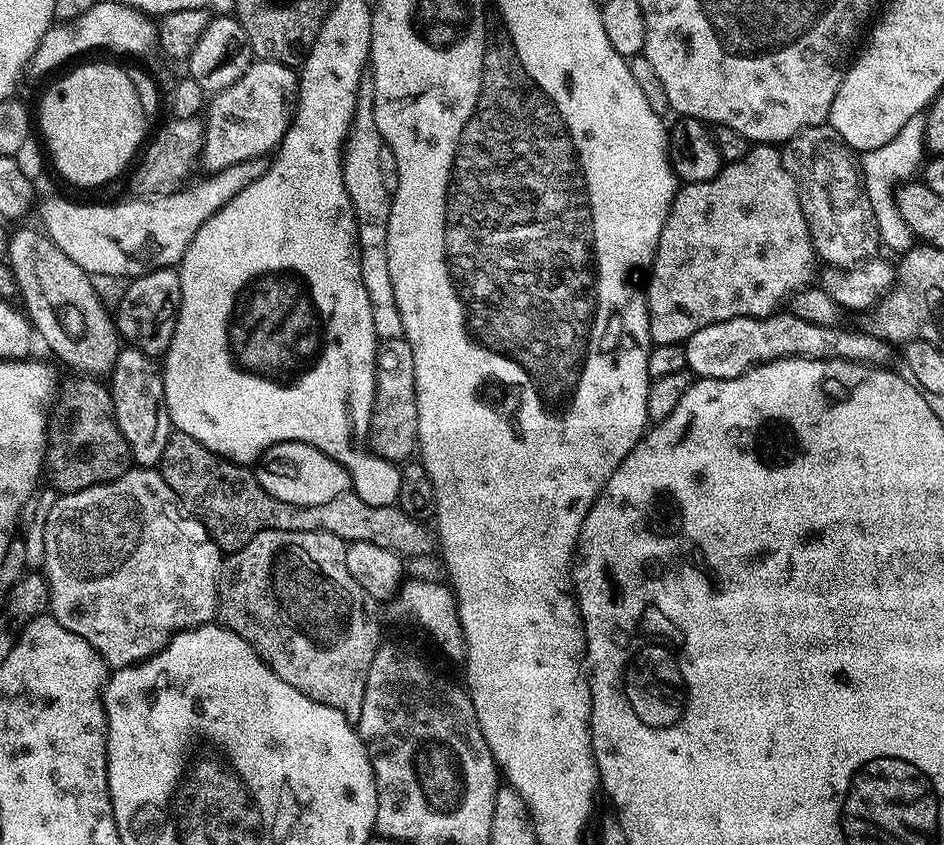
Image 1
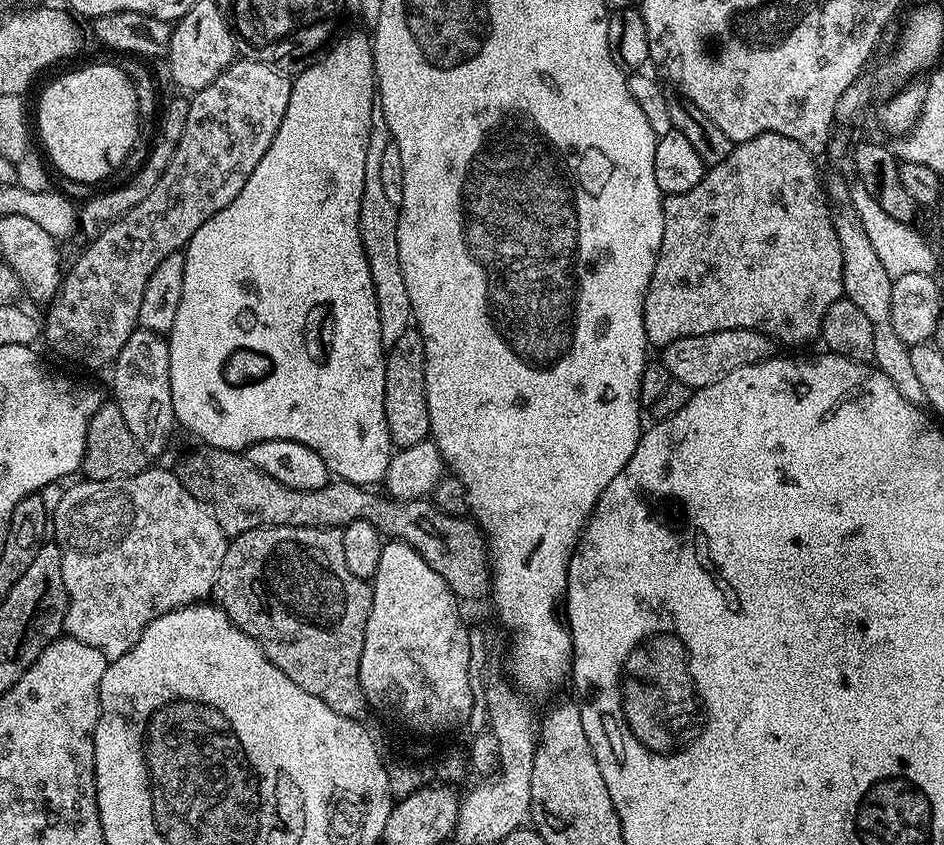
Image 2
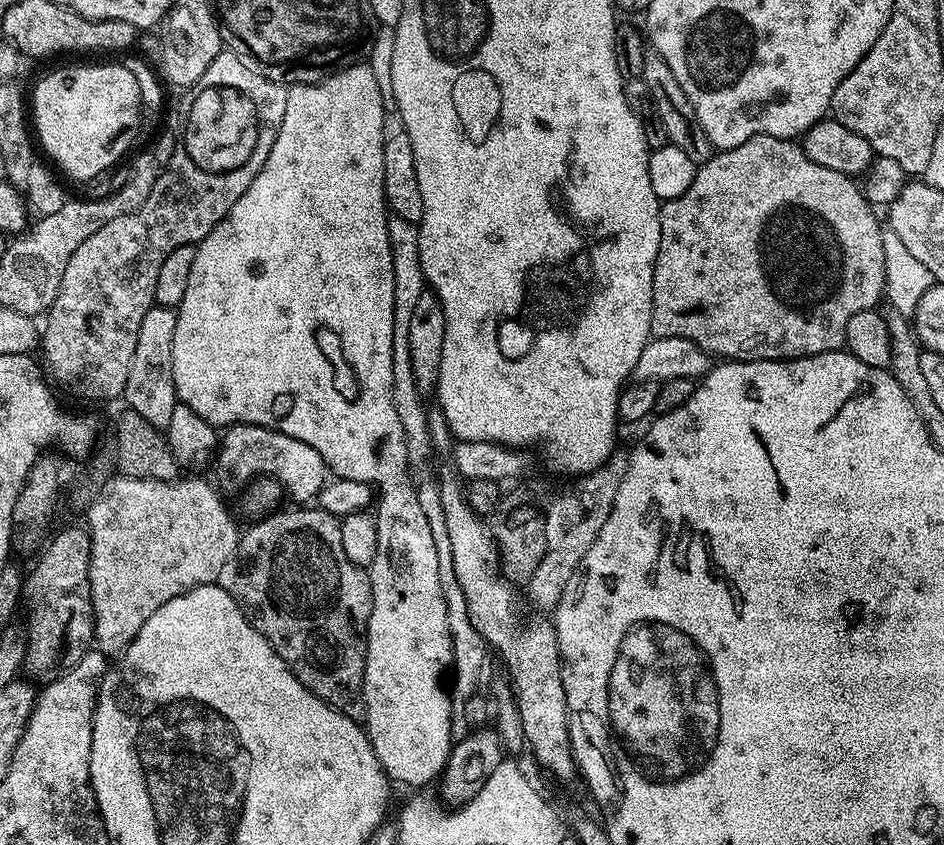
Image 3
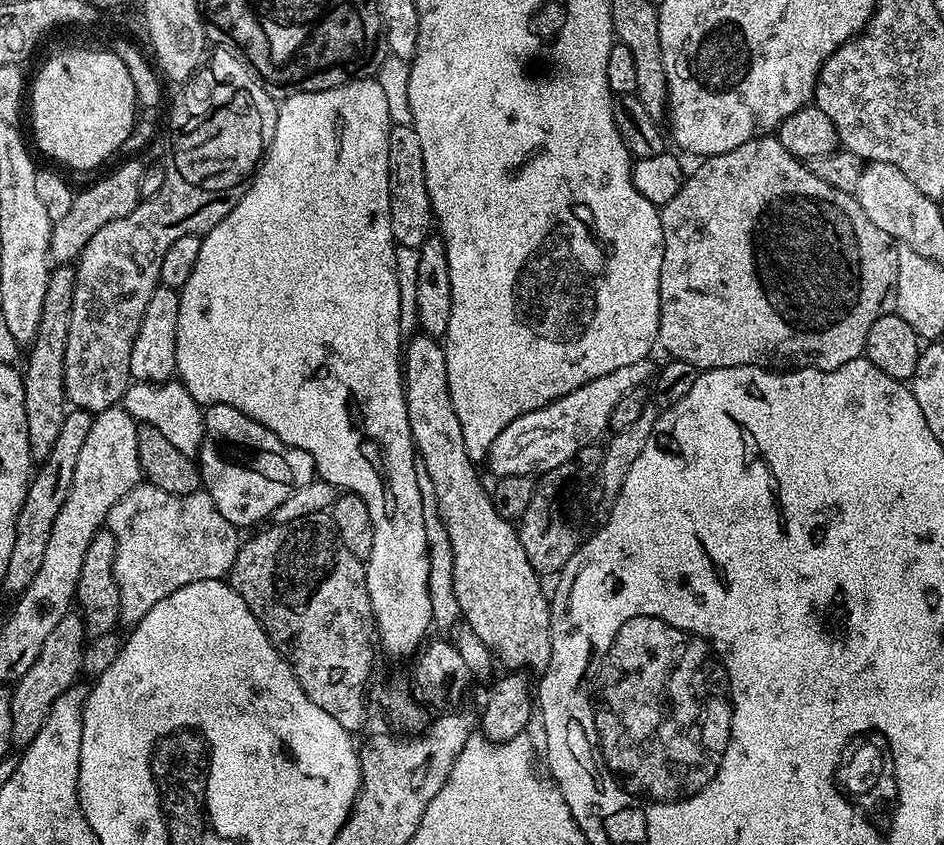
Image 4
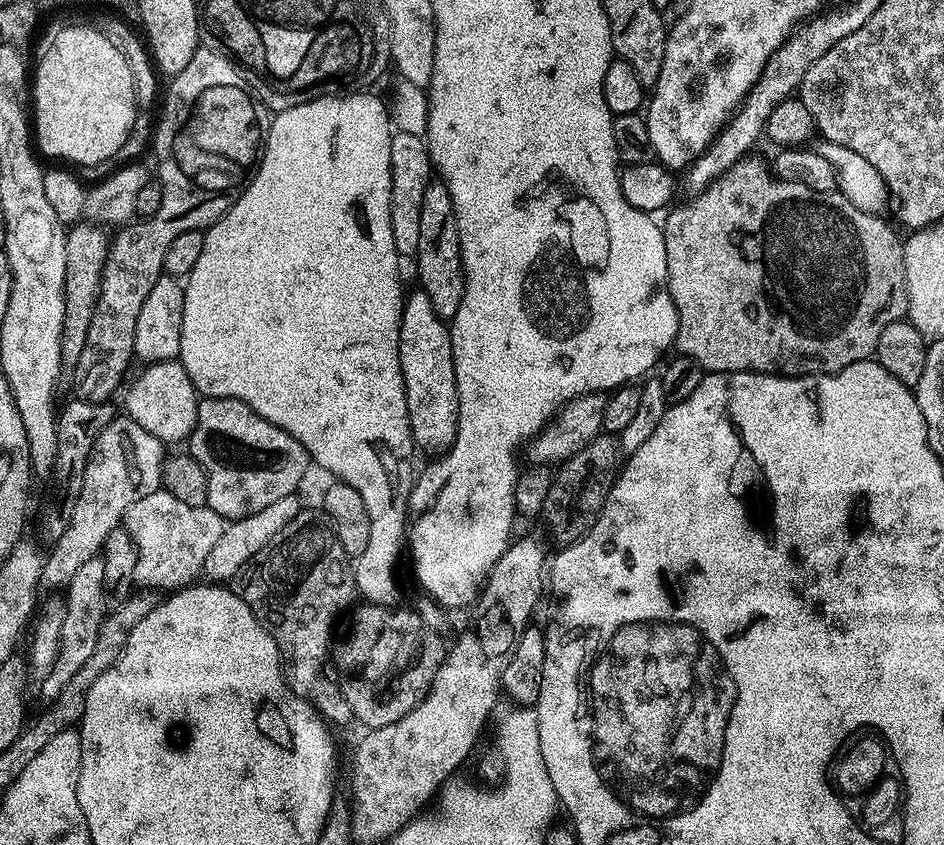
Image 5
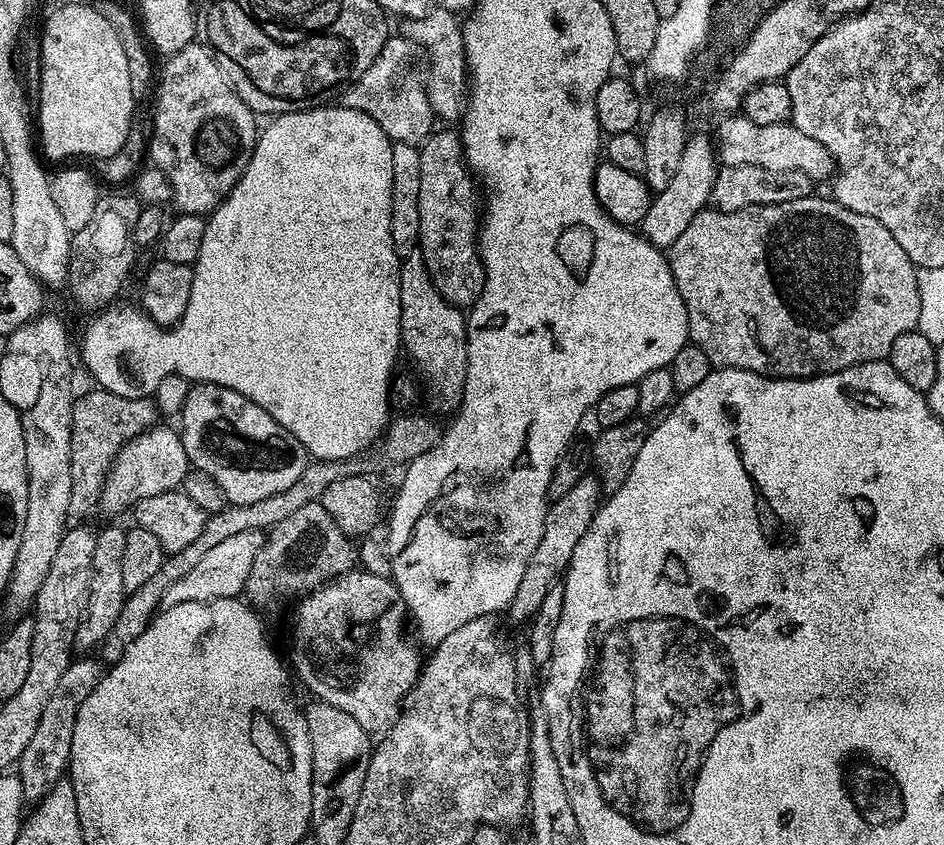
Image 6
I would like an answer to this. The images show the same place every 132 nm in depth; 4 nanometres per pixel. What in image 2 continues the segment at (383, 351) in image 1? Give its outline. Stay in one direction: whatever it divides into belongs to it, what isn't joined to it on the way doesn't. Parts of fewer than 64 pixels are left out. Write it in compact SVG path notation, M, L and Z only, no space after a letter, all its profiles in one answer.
M415 326L402 330L398 342L387 349L386 359L386 394L384 395L384 409L386 410L386 426L390 430L390 438L397 449L409 448L418 442L429 439L430 410L426 406L426 346L422 334Z

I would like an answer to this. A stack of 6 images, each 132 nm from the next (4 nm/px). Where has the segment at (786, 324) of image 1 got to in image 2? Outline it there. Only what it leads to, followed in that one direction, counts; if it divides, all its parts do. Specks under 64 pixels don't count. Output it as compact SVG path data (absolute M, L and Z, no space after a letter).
M749 328L718 330L714 334L678 338L663 345L662 359L675 383L685 384L687 388L695 390L718 382L723 376L742 366L750 366L769 359L773 355L772 347L774 344L769 337Z

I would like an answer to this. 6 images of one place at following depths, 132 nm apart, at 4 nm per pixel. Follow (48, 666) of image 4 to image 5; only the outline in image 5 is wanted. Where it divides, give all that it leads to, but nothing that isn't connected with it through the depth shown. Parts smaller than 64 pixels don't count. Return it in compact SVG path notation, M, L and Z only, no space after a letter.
M103 555L90 558L87 562L82 562L78 570L74 570L74 578L70 578L66 585L66 618L62 620L62 638L60 639L60 649L58 658L54 666L49 670L48 675L40 682L40 692L48 702L51 702L59 694L66 682L77 674L94 651L94 645L98 642L98 630L102 626L105 616L110 612L108 606L108 596L104 579L106 578L106 566Z

